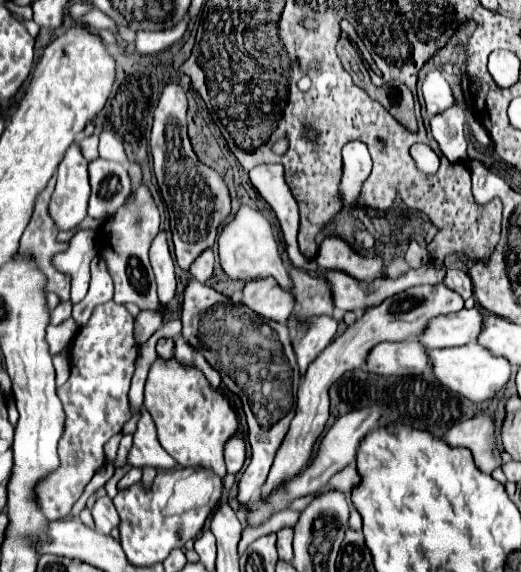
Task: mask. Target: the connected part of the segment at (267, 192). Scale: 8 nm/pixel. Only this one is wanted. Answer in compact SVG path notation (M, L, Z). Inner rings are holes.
M263 164L249 172L251 184L259 192L259 196L271 206L273 214L279 220L285 250L291 264L303 270L319 270L315 260L305 260L297 248L297 235L300 222L299 208L289 186L283 178L283 166L281 164Z

